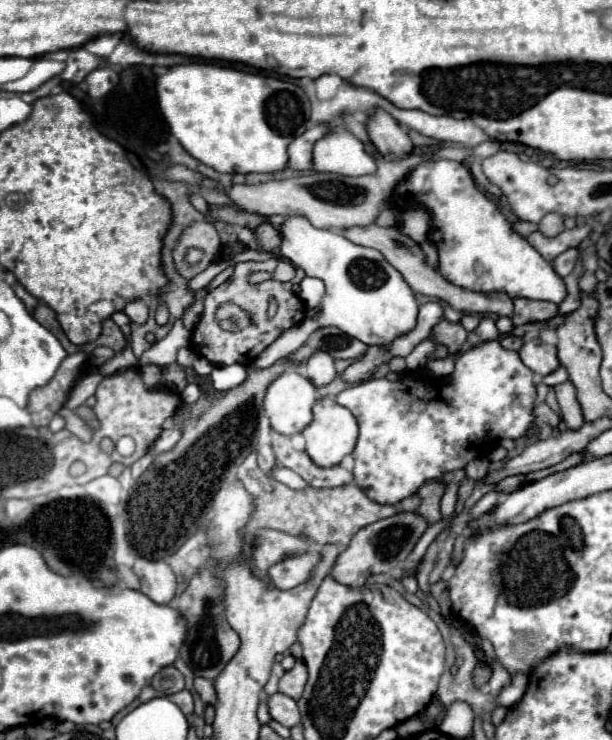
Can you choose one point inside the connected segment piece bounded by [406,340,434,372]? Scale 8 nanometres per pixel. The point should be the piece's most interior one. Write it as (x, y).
(416, 360)

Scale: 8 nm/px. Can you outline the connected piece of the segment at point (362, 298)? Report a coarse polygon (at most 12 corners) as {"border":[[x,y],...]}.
{"border":[[302,216],[282,256],[326,284],[320,326],[364,344],[416,326],[414,292],[378,250]]}

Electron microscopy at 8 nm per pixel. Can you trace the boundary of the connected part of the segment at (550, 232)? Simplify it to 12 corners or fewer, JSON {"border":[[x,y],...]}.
{"border":[[546,214],[540,222],[544,236],[556,236],[564,230],[560,214]]}

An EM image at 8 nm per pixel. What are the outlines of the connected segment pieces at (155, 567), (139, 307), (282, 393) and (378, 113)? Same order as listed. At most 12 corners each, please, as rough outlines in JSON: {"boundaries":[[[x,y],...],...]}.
{"boundaries":[[[136,560],[140,592],[168,604],[176,576],[164,560]],[[128,300],[124,312],[144,324],[148,308],[142,300]],[[296,370],[270,382],[264,410],[290,436],[312,422],[316,386]],[[376,108],[366,130],[376,150],[404,158],[408,134],[386,110]]]}

